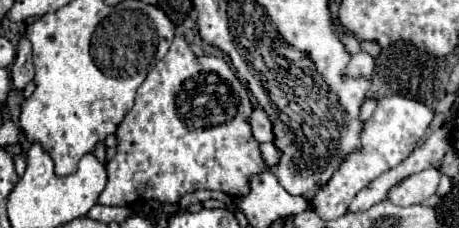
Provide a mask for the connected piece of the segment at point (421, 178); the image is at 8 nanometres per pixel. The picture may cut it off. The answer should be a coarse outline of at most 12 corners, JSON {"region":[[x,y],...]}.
{"region":[[437,168],[393,186],[387,198],[399,206],[421,204],[435,194]]}

